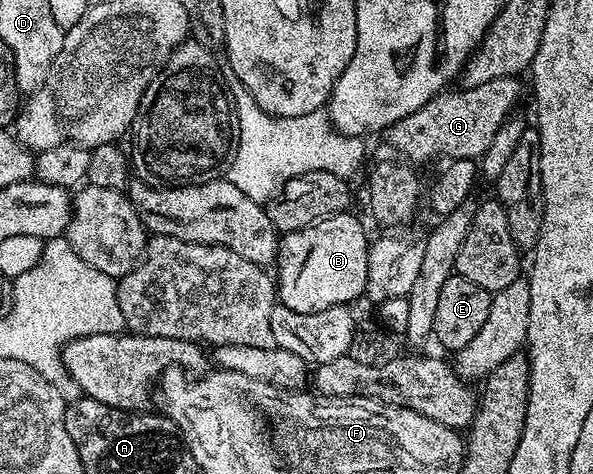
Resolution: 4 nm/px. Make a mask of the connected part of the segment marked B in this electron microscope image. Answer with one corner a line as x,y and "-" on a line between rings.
354,212
335,213
331,217
322,217
304,229
285,233
279,239
279,252
275,254
274,264
279,265
277,273
278,304
289,307
298,313
316,313
325,311
334,305
350,306
351,301
362,298
367,291
369,275
369,236
363,225
354,217

